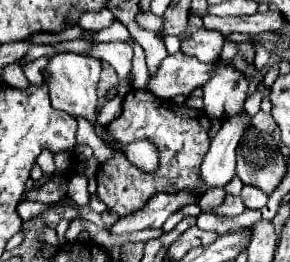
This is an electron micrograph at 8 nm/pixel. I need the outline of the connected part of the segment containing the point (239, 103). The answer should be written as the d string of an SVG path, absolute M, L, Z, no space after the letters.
M217 62L215 76L203 88L203 110L209 118L227 120L241 112L247 98L247 80L231 64Z

